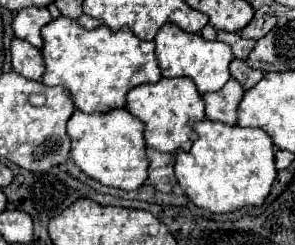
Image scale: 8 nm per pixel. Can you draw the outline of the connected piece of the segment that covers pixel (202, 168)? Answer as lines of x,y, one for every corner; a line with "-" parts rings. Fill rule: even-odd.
196,122
198,140
190,152
176,152
176,178
186,196
212,214
228,214
246,206
262,206
276,180
274,144
260,128
224,126
220,122

